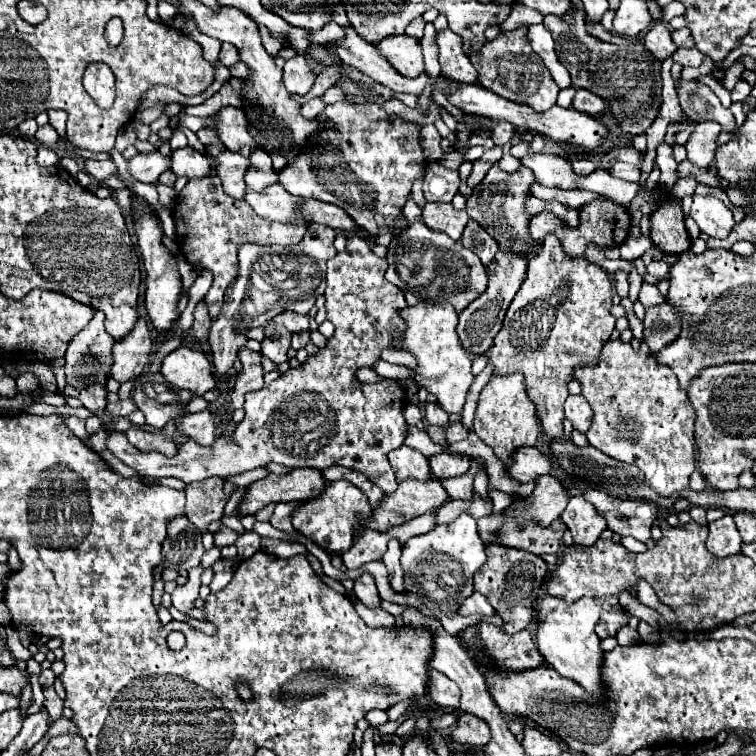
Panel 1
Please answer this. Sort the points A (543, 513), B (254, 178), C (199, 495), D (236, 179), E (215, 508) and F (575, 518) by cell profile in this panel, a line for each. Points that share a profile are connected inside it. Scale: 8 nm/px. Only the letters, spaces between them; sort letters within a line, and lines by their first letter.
A
B
C E
D
F

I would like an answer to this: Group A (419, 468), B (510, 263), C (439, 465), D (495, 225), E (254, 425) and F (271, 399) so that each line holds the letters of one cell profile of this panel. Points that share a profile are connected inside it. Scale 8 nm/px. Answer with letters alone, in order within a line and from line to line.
A
B
C
D
E F

